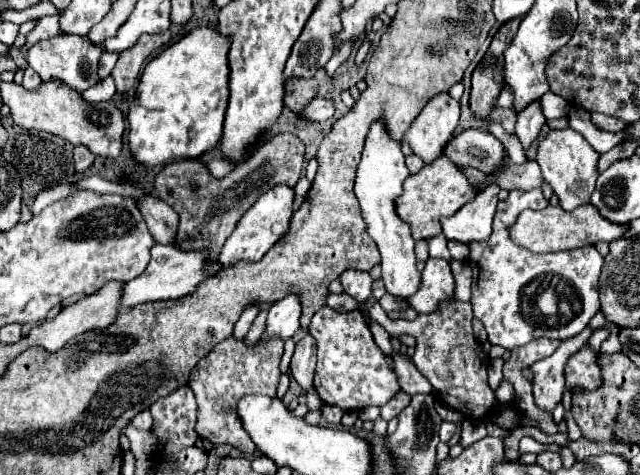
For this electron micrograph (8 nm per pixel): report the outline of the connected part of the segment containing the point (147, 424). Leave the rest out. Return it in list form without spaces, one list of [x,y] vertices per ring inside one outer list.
[[[145,409],[145,411],[141,411],[135,419],[133,419],[133,425],[137,427],[137,429],[143,429],[143,431],[149,431],[151,429],[151,425],[153,425],[153,417],[151,417],[151,413]]]

